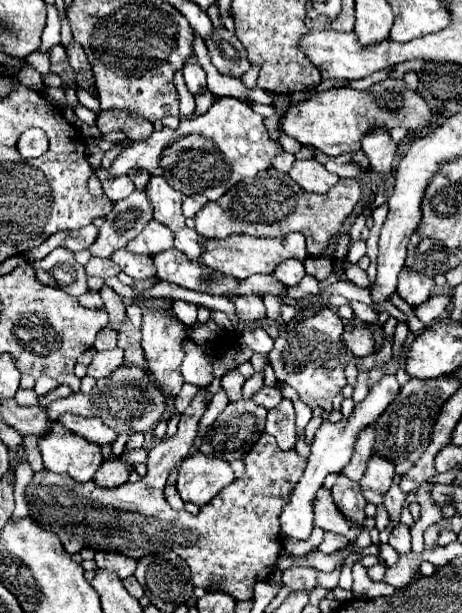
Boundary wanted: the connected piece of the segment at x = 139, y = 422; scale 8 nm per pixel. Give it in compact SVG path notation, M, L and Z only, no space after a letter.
M120 366L116 372L112 372L110 378L100 380L92 394L72 394L68 398L58 398L46 406L48 418L54 422L62 414L76 414L76 416L98 416L104 420L106 426L114 428L118 434L126 432L128 428L134 428L136 432L150 430L164 412L164 392L154 384L154 380L140 372L138 366Z

